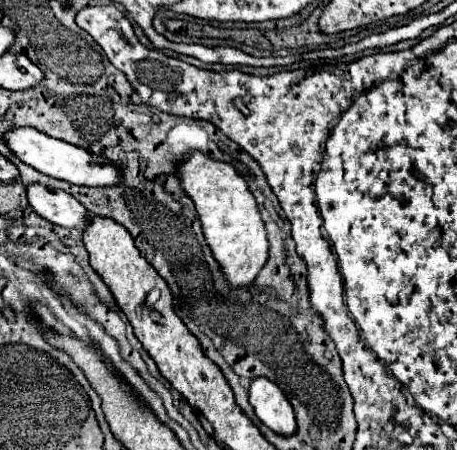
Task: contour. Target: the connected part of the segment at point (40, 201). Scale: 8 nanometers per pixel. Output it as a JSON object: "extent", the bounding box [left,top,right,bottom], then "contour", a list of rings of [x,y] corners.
{"extent":[26,183,88,229],"contour":[[[40,183],[26,185],[30,207],[54,225],[84,229],[88,225],[88,211],[70,193],[62,189],[48,189]]]}

